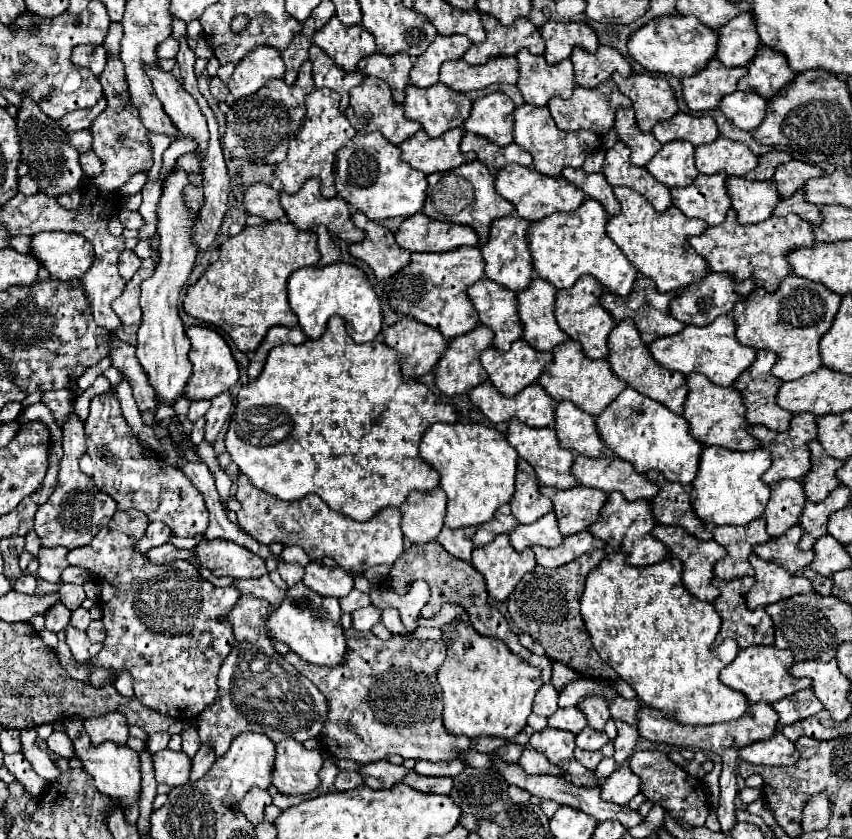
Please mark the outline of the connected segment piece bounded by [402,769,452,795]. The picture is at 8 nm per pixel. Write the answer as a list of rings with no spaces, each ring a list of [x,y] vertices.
[[[414,769],[406,773],[406,777],[402,779],[402,783],[410,785],[416,791],[422,793],[440,793],[440,795],[448,795],[452,789],[452,779],[450,777],[424,777],[418,775]]]

